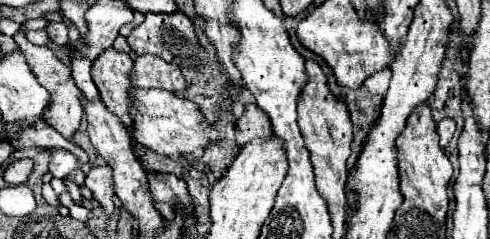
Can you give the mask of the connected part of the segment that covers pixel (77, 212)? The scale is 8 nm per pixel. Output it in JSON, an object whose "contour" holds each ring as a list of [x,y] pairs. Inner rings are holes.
{"contour":[[[64,193],[64,195],[60,195],[60,201],[64,203],[64,206],[69,209],[69,214],[71,217],[78,221],[87,220],[90,211],[85,208],[81,207],[79,205],[74,205],[72,203],[72,199],[70,199],[70,195],[68,193]]]}

